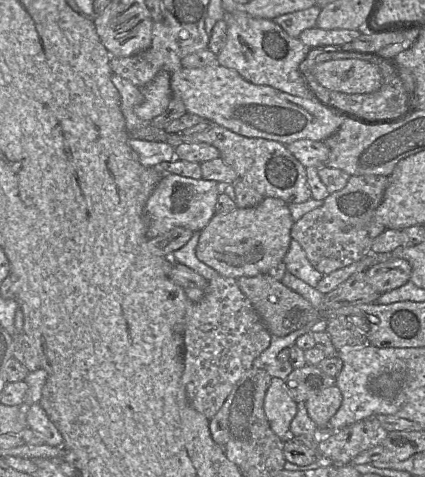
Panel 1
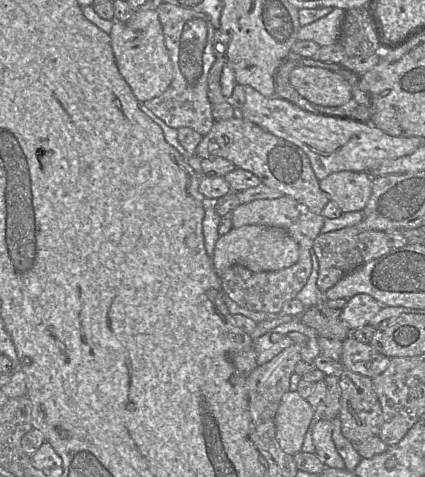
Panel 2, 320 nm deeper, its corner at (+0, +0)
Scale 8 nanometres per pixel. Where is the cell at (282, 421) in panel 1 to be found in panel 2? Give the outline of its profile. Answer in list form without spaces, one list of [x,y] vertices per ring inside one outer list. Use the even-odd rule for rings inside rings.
[[[297,391],[284,394],[275,416],[276,439],[284,452],[293,456],[301,450],[313,415],[311,405]]]

